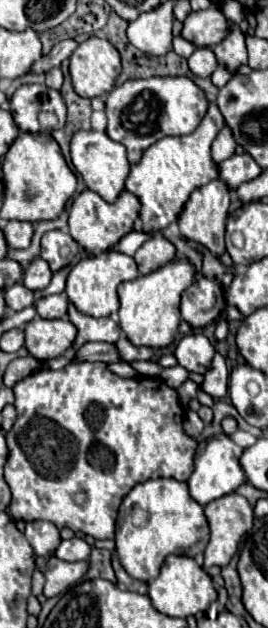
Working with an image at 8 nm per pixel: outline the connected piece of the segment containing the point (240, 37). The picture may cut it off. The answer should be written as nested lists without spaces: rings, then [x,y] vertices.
[[[229,21],[229,33],[227,37],[217,43],[213,47],[217,61],[227,65],[231,71],[235,71],[239,65],[247,63],[247,47],[245,47],[245,33],[239,29],[239,25],[235,25],[233,21]]]

